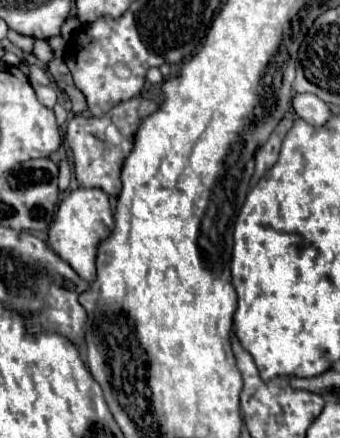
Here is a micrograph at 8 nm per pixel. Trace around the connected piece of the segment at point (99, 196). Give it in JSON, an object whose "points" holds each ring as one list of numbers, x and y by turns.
{"points":[[77,188,59,204,57,216,49,228,49,244,63,260,71,264,71,268,83,280,93,282,97,278,97,272,95,272,97,248,105,238,111,236,113,228,115,228,115,220,113,220,109,196,97,188,93,190]]}

